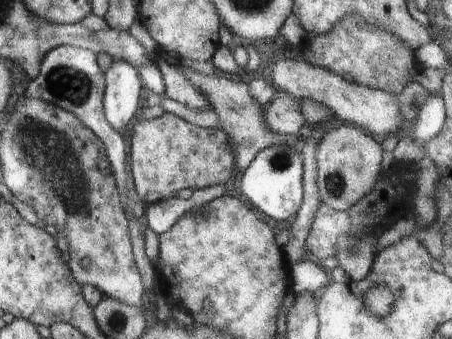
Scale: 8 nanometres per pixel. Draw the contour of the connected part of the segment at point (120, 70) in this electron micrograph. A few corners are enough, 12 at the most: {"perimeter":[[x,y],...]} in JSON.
{"perimeter":[[128,61],[105,74],[103,109],[116,131],[128,127],[142,80]]}

